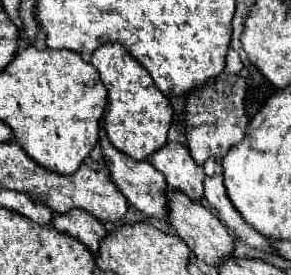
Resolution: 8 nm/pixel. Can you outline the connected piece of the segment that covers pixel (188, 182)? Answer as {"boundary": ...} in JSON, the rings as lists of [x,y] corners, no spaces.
{"boundary":[[[165,144],[161,150],[147,158],[155,170],[159,170],[173,190],[187,194],[191,200],[203,198],[203,168],[195,164],[189,150],[183,144]]]}

